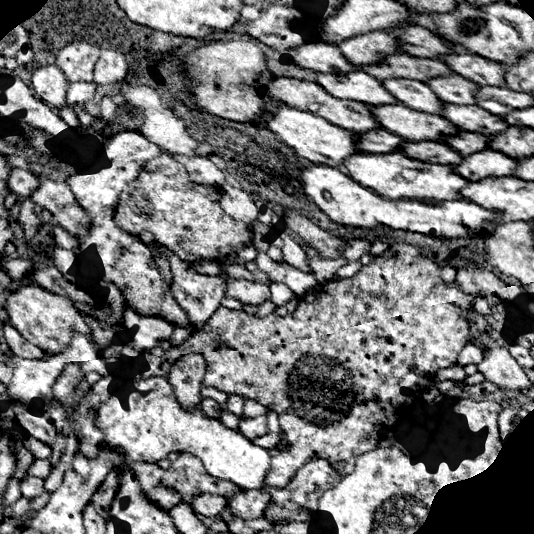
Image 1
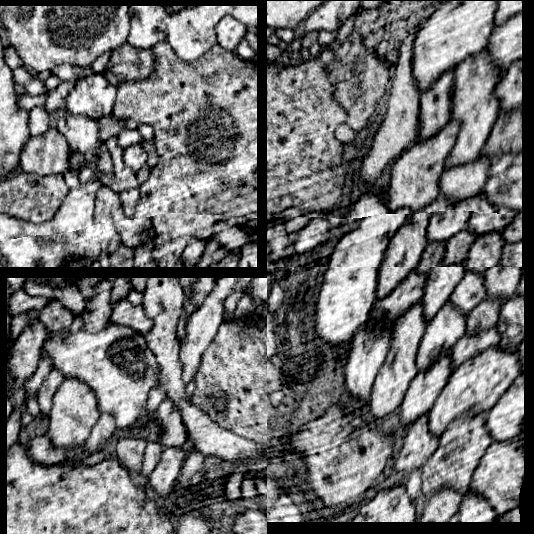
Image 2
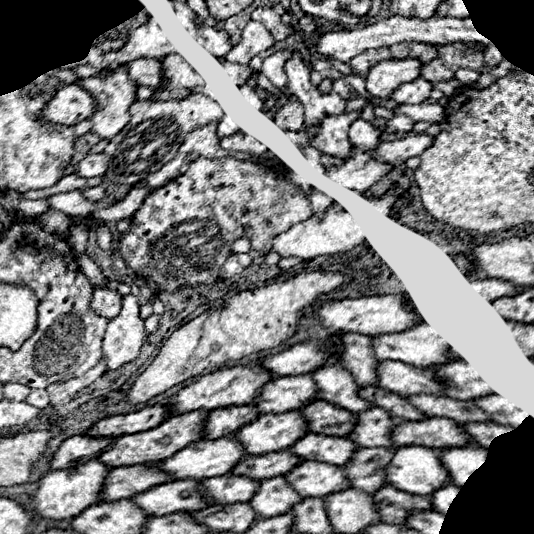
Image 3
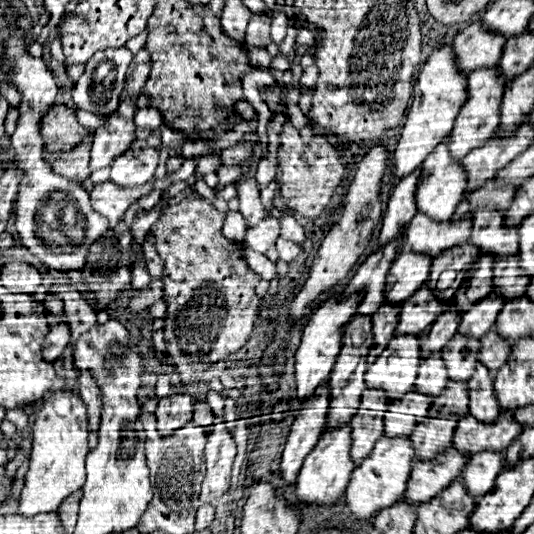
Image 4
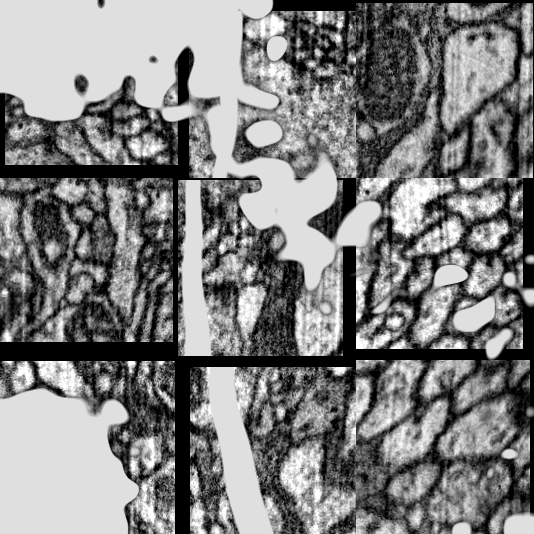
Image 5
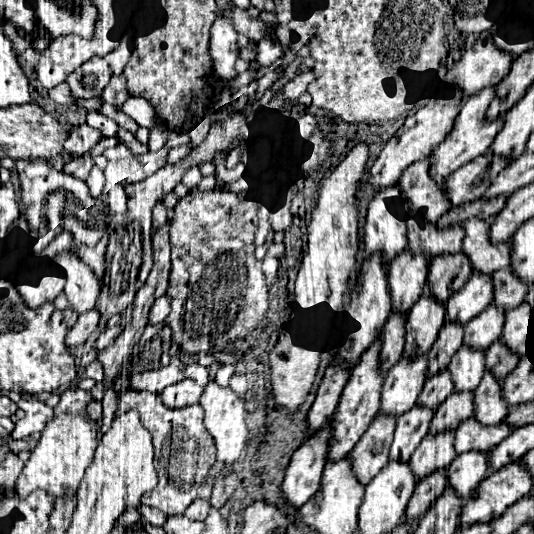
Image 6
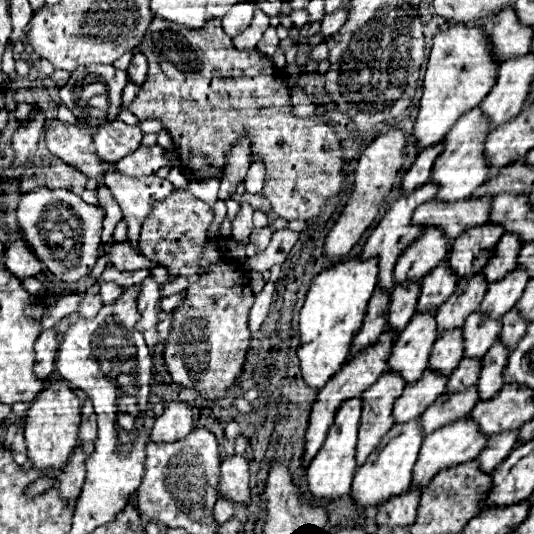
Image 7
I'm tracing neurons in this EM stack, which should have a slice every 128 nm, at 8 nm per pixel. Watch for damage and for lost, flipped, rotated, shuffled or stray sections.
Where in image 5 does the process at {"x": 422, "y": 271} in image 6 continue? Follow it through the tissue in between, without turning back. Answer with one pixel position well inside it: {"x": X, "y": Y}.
{"x": 446, "y": 235}

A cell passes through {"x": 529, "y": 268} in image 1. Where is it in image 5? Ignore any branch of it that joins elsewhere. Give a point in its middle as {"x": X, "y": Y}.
{"x": 404, "y": 163}

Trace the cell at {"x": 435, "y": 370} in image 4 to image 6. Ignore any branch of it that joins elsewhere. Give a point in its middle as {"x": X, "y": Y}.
{"x": 436, "y": 390}

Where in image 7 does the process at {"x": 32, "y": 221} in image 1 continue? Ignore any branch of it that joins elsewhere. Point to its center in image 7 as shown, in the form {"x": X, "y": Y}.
{"x": 89, "y": 426}

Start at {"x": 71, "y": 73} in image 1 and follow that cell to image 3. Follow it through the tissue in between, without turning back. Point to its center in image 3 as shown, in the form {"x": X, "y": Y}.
{"x": 65, "y": 348}

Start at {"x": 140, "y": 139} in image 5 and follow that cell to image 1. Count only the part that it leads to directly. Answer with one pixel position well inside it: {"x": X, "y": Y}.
{"x": 253, "y": 427}

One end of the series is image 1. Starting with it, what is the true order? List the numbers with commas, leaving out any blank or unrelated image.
1, 2, 5, 7, 4, 6, 3

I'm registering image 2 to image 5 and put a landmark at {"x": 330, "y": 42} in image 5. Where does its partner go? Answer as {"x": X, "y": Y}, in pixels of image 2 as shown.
{"x": 275, "y": 35}

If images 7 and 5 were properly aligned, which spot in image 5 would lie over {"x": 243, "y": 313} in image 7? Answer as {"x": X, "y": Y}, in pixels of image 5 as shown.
{"x": 233, "y": 304}

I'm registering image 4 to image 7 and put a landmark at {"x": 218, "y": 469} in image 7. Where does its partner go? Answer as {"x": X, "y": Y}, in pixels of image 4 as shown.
{"x": 207, "y": 473}

